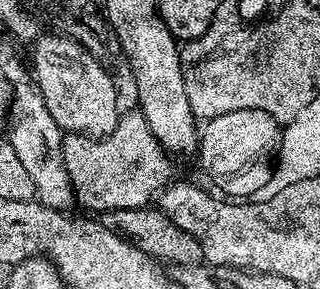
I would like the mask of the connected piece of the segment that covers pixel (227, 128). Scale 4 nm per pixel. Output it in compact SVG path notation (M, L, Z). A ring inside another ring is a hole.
M241 110L240 112L224 112L224 116L209 119L201 127L197 153L202 154L202 166L206 174L219 186L226 196L248 196L256 192L256 188L268 184L271 169L278 157L278 146L282 143L283 127L268 112L259 110Z

